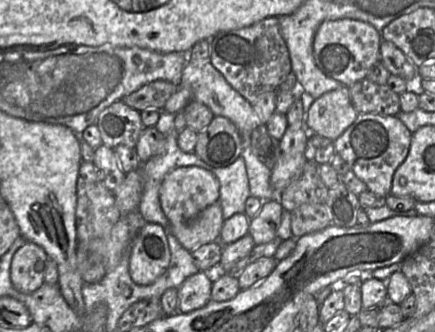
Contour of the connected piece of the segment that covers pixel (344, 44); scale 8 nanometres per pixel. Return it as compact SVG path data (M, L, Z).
M350 18L326 20L314 37L314 59L327 76L350 86L366 78L372 65L380 60L382 39L381 32L368 22Z

